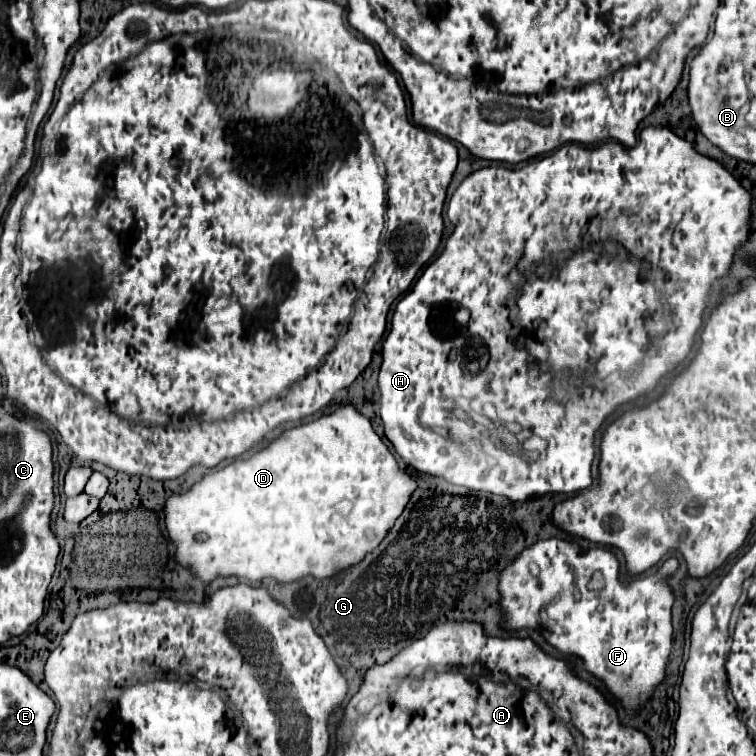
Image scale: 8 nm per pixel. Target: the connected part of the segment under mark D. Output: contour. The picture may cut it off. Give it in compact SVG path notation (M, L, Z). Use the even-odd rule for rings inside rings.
M344 406L344 408L338 408L330 416L322 416L318 420L310 422L310 424L302 424L302 426L296 426L292 430L286 430L266 450L252 456L250 460L236 460L236 462L228 464L226 468L222 468L218 472L206 474L198 484L192 486L190 492L180 494L180 496L170 496L166 500L166 506L164 506L164 510L166 510L166 530L176 544L178 562L192 568L194 574L204 582L210 582L216 576L230 576L230 574L246 576L254 582L260 582L262 578L268 578L268 576L278 580L278 582L292 582L292 580L302 578L306 574L314 574L316 578L328 578L336 570L344 570L344 568L360 562L368 552L372 552L384 540L384 534L390 530L392 522L402 514L402 510L404 510L404 506L406 506L414 488L416 488L416 482L408 474L400 472L396 458L392 456L388 446L380 440L380 436L374 432L370 420L366 420L362 414L358 414L354 406ZM198 534L206 534L208 540L196 542Z

